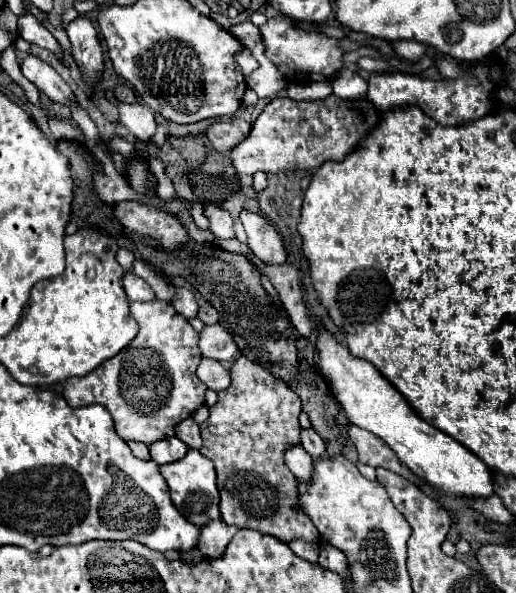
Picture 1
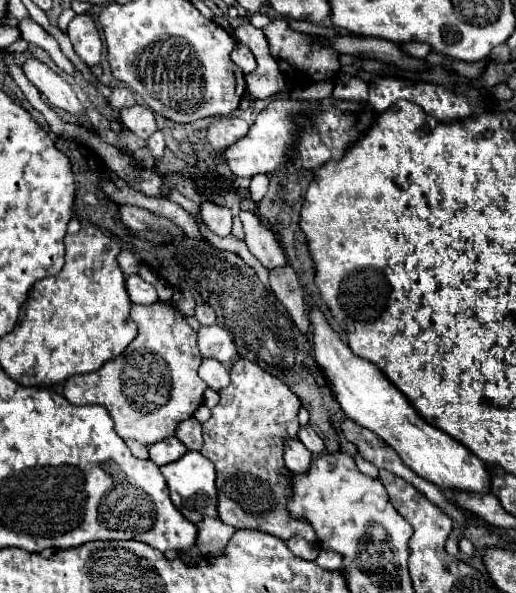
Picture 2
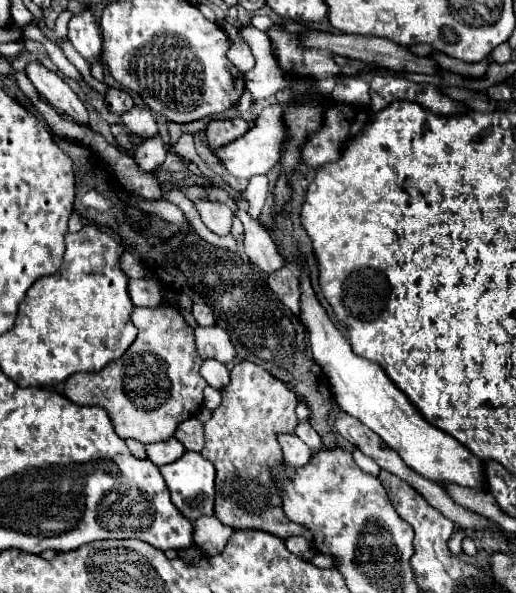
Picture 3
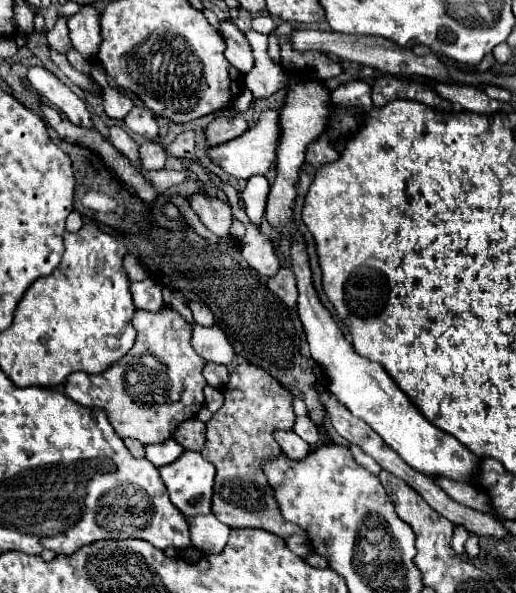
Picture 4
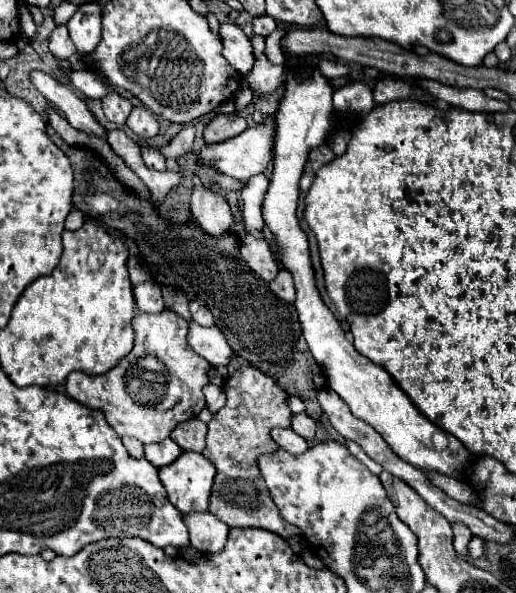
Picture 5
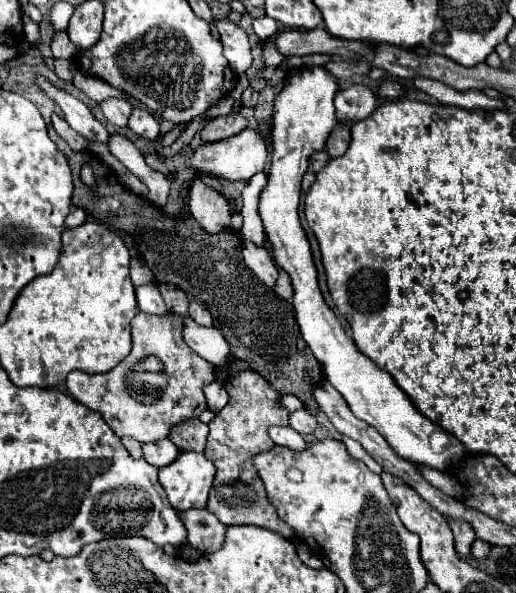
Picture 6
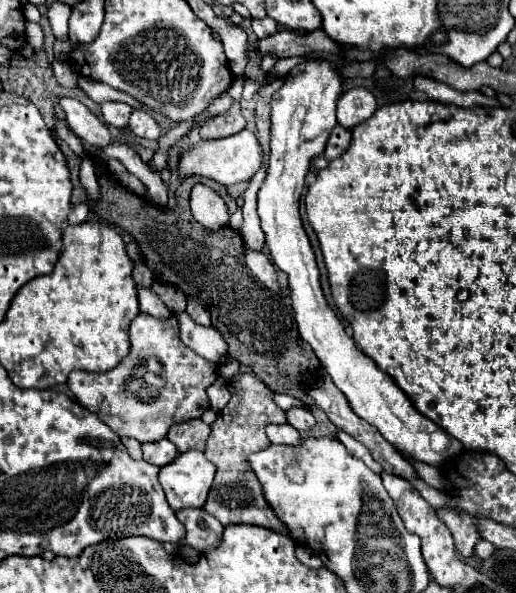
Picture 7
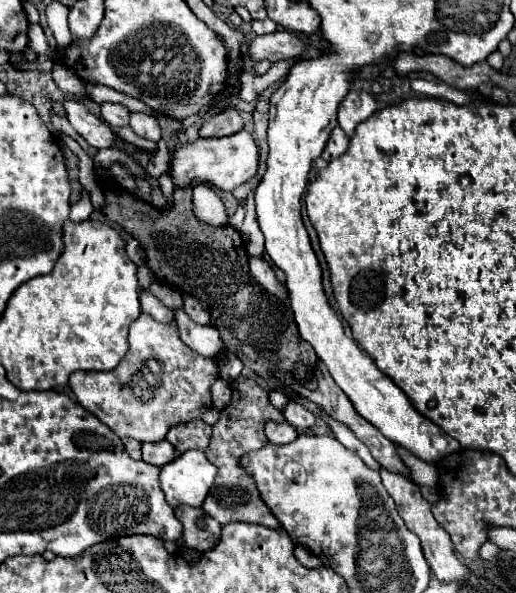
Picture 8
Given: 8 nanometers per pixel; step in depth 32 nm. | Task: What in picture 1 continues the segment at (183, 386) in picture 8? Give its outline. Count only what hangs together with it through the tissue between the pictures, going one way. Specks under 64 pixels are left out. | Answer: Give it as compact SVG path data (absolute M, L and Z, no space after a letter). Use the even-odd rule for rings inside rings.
M154 300L150 304L130 304L130 314L138 322L138 336L114 358L86 376L74 376L64 382L64 398L72 408L102 404L114 420L122 440L154 444L174 436L178 422L190 418L202 404L206 384L196 376L202 360L198 332L184 316L178 316L170 302Z

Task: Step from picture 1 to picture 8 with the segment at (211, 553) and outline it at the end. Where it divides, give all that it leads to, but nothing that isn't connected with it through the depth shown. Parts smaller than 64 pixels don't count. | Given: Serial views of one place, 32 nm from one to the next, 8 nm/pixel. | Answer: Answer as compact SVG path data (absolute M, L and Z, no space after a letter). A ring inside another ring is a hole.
M178 506L174 508L176 518L182 522L182 542L188 548L194 548L198 552L212 550L220 540L220 524L214 522L202 508L192 506Z

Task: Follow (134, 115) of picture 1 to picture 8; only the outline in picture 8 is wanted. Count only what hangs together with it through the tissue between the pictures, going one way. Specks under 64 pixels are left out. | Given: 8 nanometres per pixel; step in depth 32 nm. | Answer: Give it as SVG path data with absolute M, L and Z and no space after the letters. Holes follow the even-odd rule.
M132 112L130 114L130 128L138 136L142 136L142 138L146 138L150 142L158 142L162 138L162 128L160 128L158 120L152 118L152 116L146 116L142 112Z

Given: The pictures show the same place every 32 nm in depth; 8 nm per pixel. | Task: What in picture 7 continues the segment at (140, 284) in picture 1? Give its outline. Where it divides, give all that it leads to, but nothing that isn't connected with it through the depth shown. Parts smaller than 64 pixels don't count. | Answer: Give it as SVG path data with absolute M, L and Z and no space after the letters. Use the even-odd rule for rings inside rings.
M140 288L138 290L138 300L140 300L140 310L154 316L154 318L166 320L166 318L172 316L172 312L164 306L164 302L150 288Z

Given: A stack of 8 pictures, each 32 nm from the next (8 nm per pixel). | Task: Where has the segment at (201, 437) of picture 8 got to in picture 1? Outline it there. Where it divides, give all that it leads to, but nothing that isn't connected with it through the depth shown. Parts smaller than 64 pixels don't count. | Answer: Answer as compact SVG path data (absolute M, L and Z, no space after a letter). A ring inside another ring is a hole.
M186 418L176 426L176 436L188 446L188 448L200 448L202 438L200 438L200 426L194 422L194 418Z

